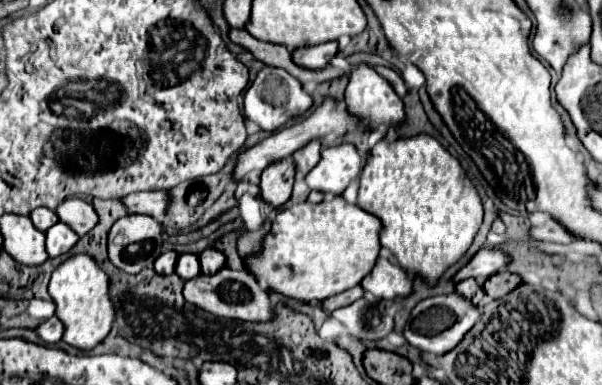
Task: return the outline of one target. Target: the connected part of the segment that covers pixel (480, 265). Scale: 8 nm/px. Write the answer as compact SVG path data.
M481 248L455 276L455 282L461 282L465 278L475 278L477 282L485 282L485 278L493 276L495 272L499 272L505 264L509 262L509 258L495 250L495 248Z

